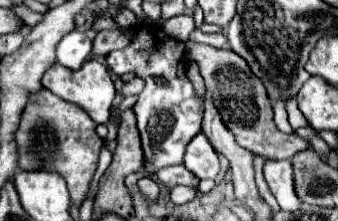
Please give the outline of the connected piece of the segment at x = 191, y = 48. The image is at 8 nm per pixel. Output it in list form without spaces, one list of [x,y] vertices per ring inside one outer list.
[[[193,41],[185,43],[185,53],[189,59],[193,59],[199,65],[205,87],[211,89],[211,95],[215,97],[215,105],[219,105],[221,117],[223,121],[227,121],[227,127],[235,133],[235,139],[239,141],[239,145],[243,145],[251,153],[257,153],[265,159],[293,159],[293,155],[313,149],[305,139],[297,135],[281,133],[275,127],[273,107],[267,95],[267,89],[263,87],[259,77],[249,69],[243,57],[239,57],[231,49],[217,49],[217,47],[199,45]]]

